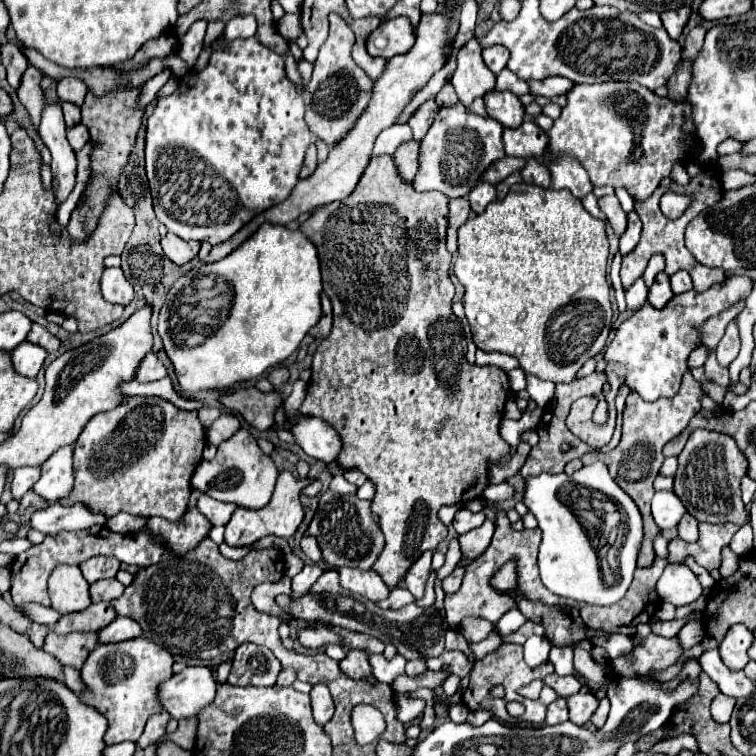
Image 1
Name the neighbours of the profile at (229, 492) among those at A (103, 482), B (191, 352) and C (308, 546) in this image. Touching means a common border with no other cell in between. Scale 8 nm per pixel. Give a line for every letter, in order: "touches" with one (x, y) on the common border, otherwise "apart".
A: touches (192, 474)
B: apart
C: apart

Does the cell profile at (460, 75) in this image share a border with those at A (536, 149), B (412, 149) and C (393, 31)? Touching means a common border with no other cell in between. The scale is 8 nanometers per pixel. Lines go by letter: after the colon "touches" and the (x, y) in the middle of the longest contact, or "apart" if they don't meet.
A: apart
B: apart
C: apart

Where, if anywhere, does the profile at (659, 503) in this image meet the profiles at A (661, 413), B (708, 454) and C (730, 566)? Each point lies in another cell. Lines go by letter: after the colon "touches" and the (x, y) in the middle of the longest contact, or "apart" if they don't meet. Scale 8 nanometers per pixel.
A: touches (651, 512)
B: touches (681, 500)
C: apart

